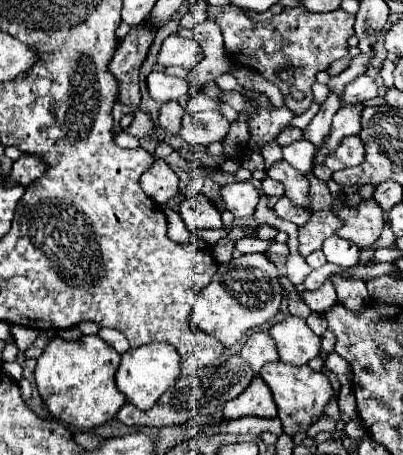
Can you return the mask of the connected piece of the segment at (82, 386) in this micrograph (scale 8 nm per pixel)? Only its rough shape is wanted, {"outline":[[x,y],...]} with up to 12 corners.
{"outline":[[56,336],[34,376],[54,418],[108,424],[126,402],[120,356],[98,336]]}

